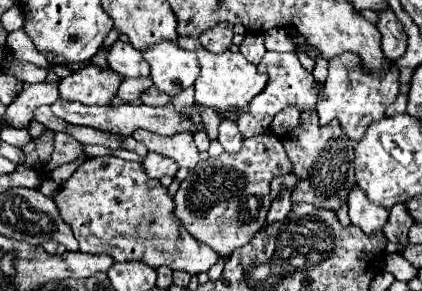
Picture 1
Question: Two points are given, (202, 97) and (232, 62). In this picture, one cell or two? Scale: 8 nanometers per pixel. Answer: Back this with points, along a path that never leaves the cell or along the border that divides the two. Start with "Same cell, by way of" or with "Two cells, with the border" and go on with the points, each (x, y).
Same cell, by way of (217, 81)

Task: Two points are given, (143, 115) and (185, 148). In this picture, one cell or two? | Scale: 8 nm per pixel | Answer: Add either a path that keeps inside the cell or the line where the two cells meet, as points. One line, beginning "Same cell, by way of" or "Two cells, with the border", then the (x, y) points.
Two cells, with the border (132, 136), (132, 133), (137, 130), (148, 130), (161, 136), (172, 136), (183, 132), (193, 134)

